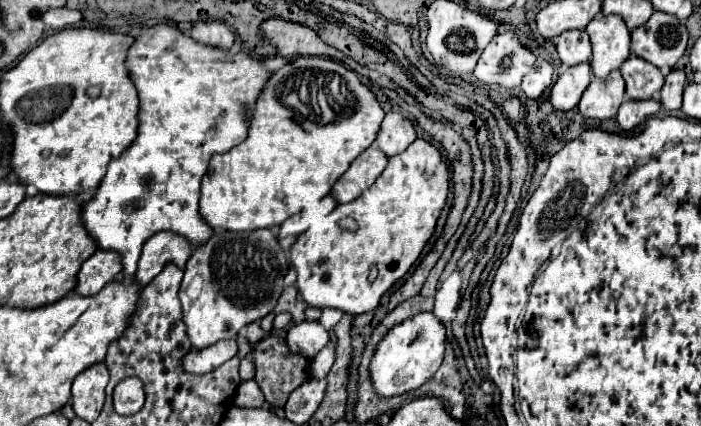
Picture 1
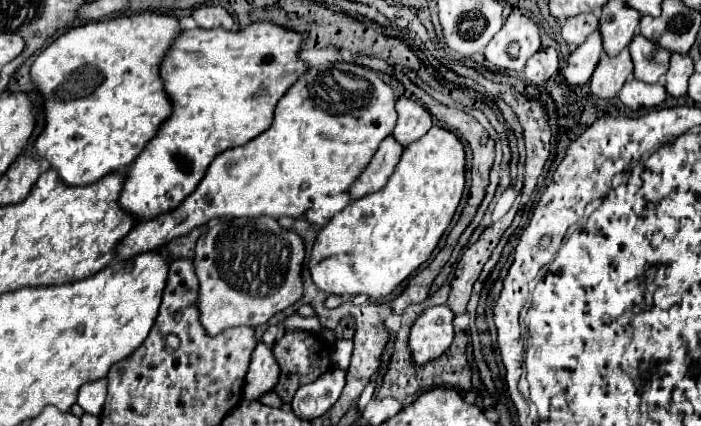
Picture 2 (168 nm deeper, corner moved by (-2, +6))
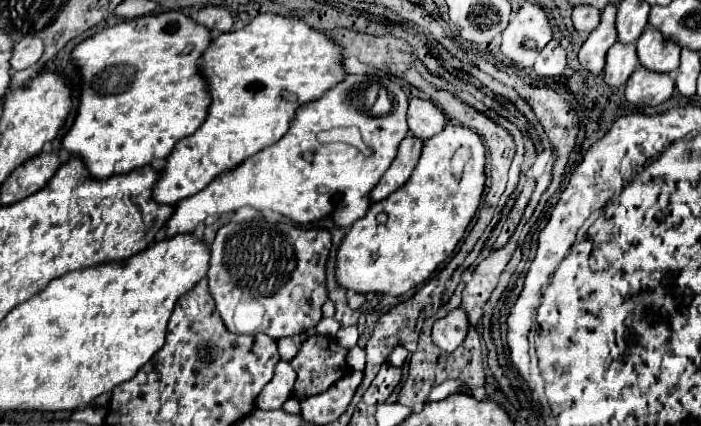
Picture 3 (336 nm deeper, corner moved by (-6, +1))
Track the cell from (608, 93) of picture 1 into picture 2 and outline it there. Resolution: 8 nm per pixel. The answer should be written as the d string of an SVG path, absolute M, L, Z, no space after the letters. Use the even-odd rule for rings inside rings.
M623 49L617 57L609 57L603 53L591 77L591 93L599 99L613 99L631 77L631 73L633 63L629 49Z

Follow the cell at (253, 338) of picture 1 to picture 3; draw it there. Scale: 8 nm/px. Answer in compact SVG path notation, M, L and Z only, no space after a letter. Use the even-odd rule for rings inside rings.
M293 337L281 338L277 341L280 359L289 362L298 352L299 346Z

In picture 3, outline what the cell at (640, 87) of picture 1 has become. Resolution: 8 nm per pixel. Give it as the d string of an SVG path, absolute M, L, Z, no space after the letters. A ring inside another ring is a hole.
M647 26L637 40L637 54L645 68L653 72L673 72L679 66L679 44L667 40L657 28Z

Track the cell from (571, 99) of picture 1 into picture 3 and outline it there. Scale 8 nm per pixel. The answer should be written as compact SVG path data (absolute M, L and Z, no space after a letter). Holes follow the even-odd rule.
M607 4L607 8L601 12L599 26L589 34L589 38L585 40L585 44L579 50L579 62L591 74L599 74L603 70L605 54L617 42L615 14L617 14L617 6Z

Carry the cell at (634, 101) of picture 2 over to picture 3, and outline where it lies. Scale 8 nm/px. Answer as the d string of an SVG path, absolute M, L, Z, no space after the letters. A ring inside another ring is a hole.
M637 68L625 84L625 98L631 104L659 106L667 98L671 98L675 88L671 74L651 72L647 68Z

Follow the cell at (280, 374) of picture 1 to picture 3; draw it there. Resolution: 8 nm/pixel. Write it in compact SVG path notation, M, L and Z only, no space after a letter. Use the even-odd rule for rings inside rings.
M315 334L301 344L291 366L297 372L293 398L301 402L313 394L325 392L347 374L347 350L341 348L335 338Z

